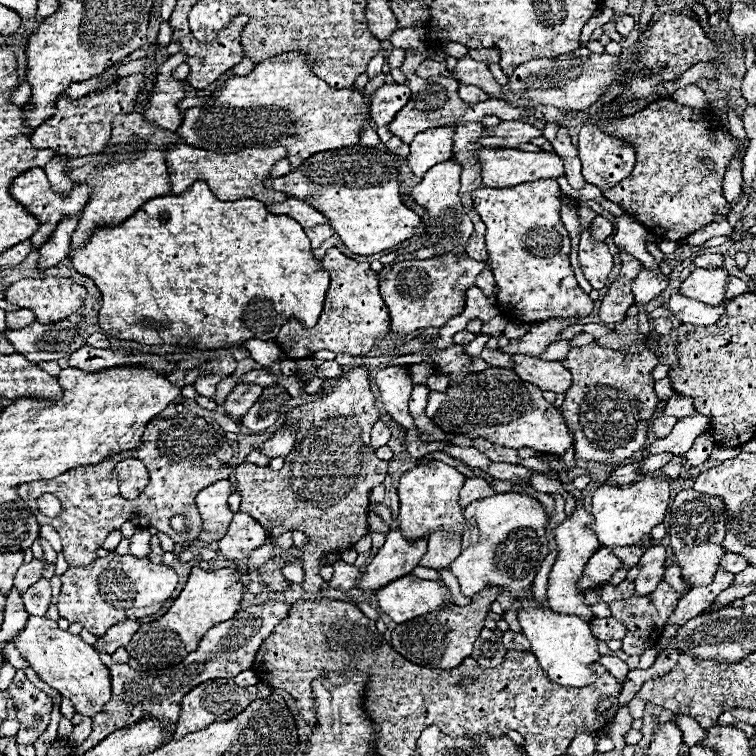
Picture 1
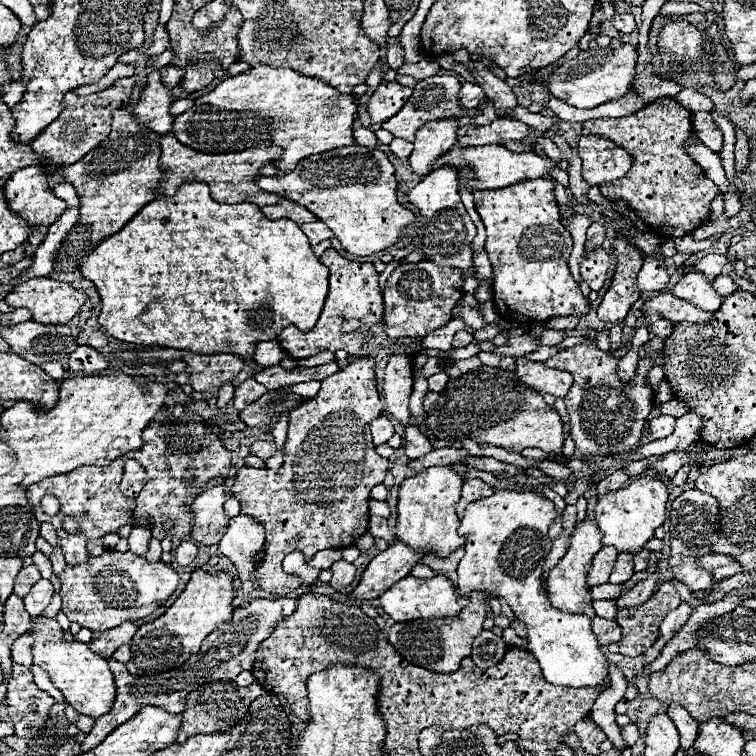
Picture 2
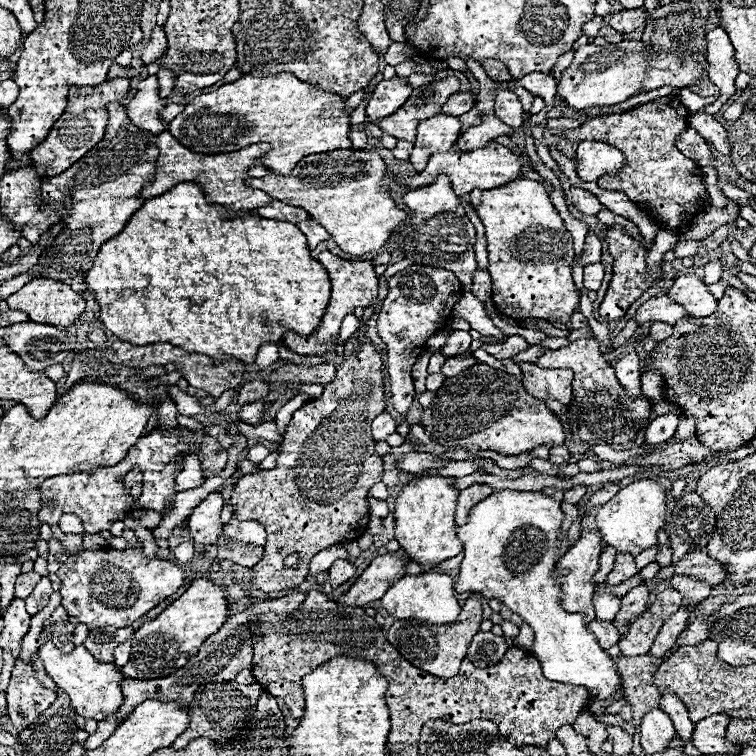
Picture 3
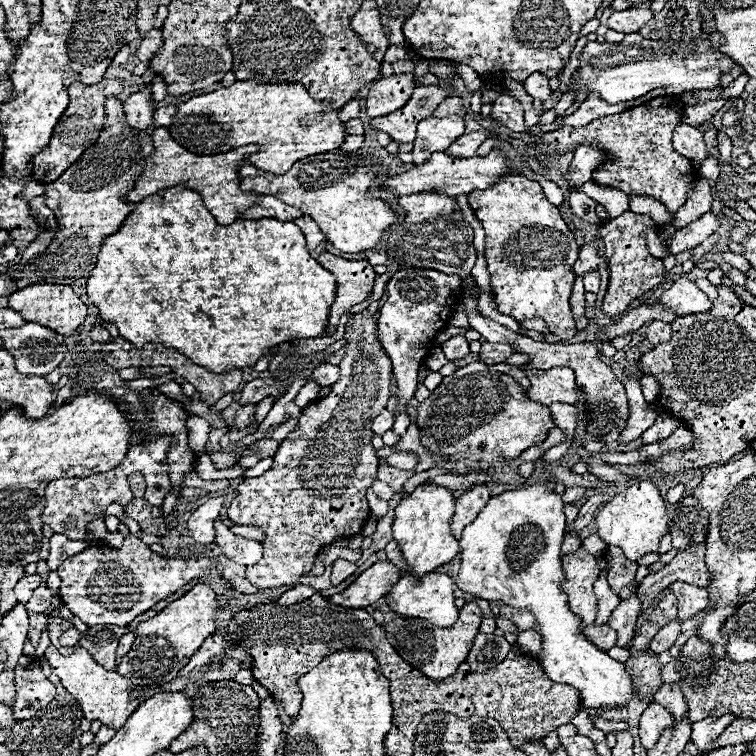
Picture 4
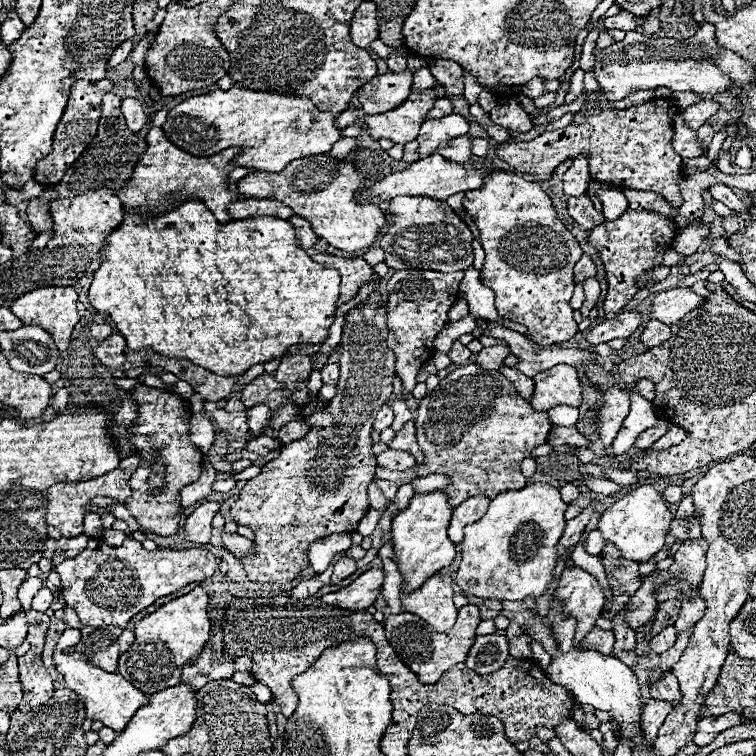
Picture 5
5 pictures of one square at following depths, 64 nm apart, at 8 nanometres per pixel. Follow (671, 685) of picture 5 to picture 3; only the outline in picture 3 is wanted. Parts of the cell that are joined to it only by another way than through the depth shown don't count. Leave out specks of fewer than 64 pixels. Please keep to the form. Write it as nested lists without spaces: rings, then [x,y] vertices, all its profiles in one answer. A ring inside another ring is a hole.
[[[666,692],[666,694],[662,694],[662,698],[660,698],[658,704],[660,704],[662,710],[666,710],[666,714],[670,714],[670,718],[672,718],[678,734],[682,736],[682,740],[690,742],[694,724],[688,718],[688,710],[686,710],[684,702],[674,692]]]

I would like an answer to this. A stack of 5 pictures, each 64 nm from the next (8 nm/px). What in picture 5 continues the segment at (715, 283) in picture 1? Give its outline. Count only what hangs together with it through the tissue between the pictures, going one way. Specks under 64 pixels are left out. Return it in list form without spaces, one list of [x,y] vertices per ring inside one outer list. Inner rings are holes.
[[[678,286],[668,292],[660,292],[652,306],[650,306],[650,318],[660,320],[664,324],[674,324],[682,316],[686,316],[694,306],[702,304],[702,296],[692,292],[688,286]]]

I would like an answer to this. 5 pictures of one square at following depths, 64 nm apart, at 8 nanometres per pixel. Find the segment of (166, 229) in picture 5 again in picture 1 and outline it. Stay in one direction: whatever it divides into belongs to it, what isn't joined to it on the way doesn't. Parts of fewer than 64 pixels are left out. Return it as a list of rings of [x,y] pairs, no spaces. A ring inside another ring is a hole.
[[[204,180],[194,182],[190,188],[186,188],[186,196],[160,196],[148,200],[142,208],[138,208],[124,224],[114,228],[100,228],[92,234],[90,242],[84,248],[78,248],[74,252],[72,266],[94,280],[98,290],[102,292],[102,308],[100,308],[100,326],[106,334],[128,340],[128,342],[140,342],[140,344],[168,344],[168,346],[186,346],[196,350],[218,350],[218,348],[242,348],[246,340],[272,340],[280,332],[280,328],[288,322],[288,318],[296,318],[304,328],[312,328],[322,312],[326,290],[328,290],[328,272],[320,266],[320,262],[314,258],[310,250],[310,238],[306,238],[302,226],[294,222],[290,216],[274,216],[266,212],[266,206],[258,200],[236,200],[236,202],[220,202],[210,192],[208,184]]]

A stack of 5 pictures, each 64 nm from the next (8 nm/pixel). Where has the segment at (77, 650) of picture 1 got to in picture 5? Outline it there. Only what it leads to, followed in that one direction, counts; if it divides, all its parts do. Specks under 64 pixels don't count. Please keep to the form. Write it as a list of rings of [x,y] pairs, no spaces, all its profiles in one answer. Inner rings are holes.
[[[56,650],[54,662],[56,662],[58,672],[64,676],[66,686],[70,686],[70,690],[74,690],[84,700],[86,716],[90,720],[104,722],[104,726],[108,726],[108,728],[112,728],[116,732],[122,732],[130,724],[134,712],[148,704],[148,696],[142,694],[138,688],[134,688],[126,678],[122,678],[120,674],[104,672],[104,670],[100,670],[96,666],[90,666],[88,660],[80,652],[62,654],[62,650]]]

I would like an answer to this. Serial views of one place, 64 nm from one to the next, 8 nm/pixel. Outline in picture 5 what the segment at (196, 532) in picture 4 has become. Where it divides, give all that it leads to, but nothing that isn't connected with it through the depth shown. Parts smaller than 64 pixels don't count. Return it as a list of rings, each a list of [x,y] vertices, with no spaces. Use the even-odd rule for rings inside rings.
[[[206,502],[200,508],[196,508],[184,522],[184,540],[196,542],[196,544],[208,544],[210,530],[212,530],[212,518],[218,514],[220,504],[218,502]]]

